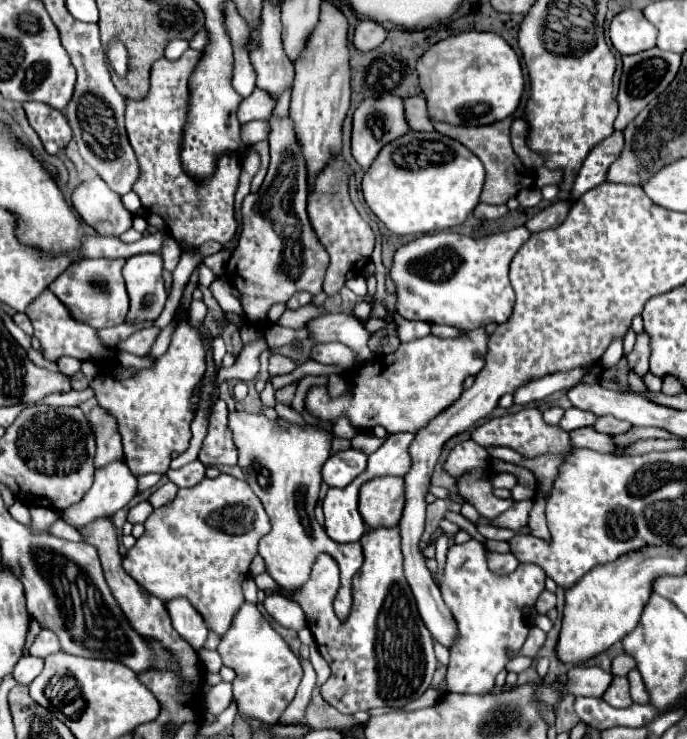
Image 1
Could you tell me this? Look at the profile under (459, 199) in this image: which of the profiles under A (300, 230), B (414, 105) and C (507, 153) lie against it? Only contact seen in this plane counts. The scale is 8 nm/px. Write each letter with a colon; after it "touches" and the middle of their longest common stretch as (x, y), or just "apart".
A: apart
B: touches (421, 130)
C: touches (471, 152)

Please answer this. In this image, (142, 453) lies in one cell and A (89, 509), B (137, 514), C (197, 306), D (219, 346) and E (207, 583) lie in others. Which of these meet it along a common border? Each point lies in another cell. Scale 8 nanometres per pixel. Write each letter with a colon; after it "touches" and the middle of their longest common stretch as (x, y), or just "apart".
A: touches (129, 467)
B: apart
C: touches (190, 320)
D: touches (211, 345)
E: apart

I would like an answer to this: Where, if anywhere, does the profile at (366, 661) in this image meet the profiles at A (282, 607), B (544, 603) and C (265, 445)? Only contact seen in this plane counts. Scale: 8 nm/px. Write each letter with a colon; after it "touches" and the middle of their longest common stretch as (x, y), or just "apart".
A: touches (296, 603)
B: apart
C: touches (351, 585)

